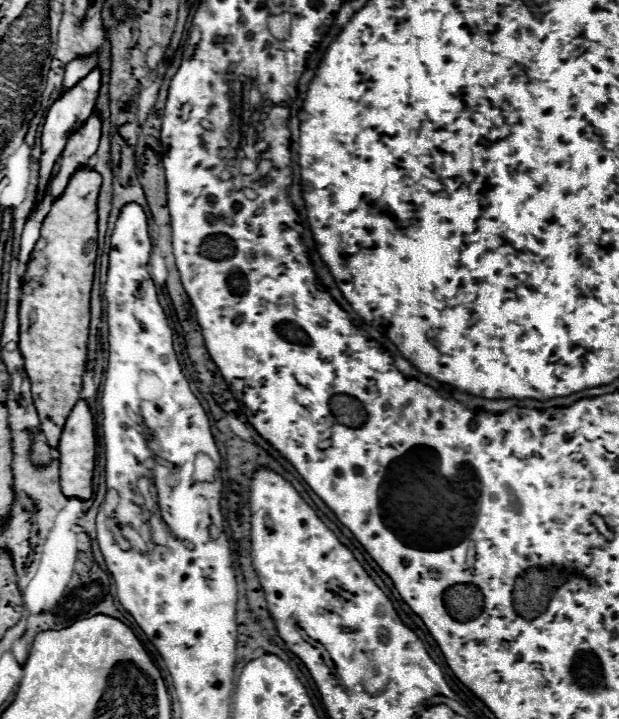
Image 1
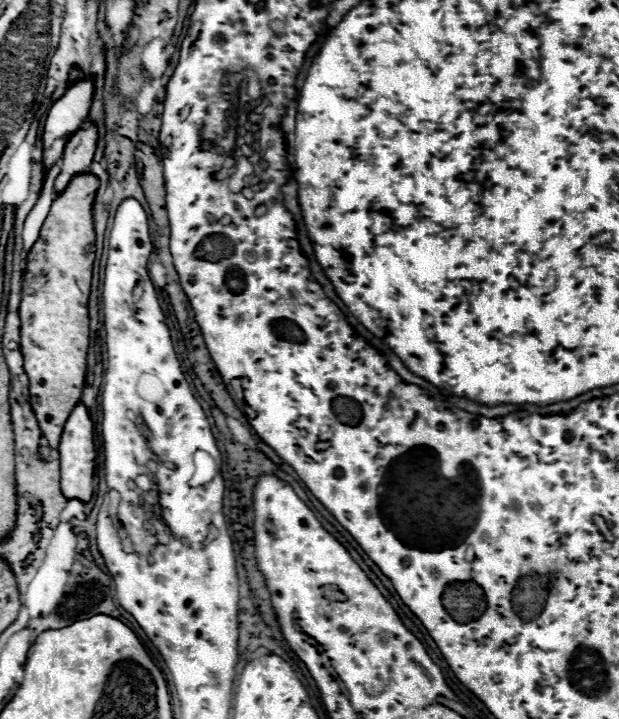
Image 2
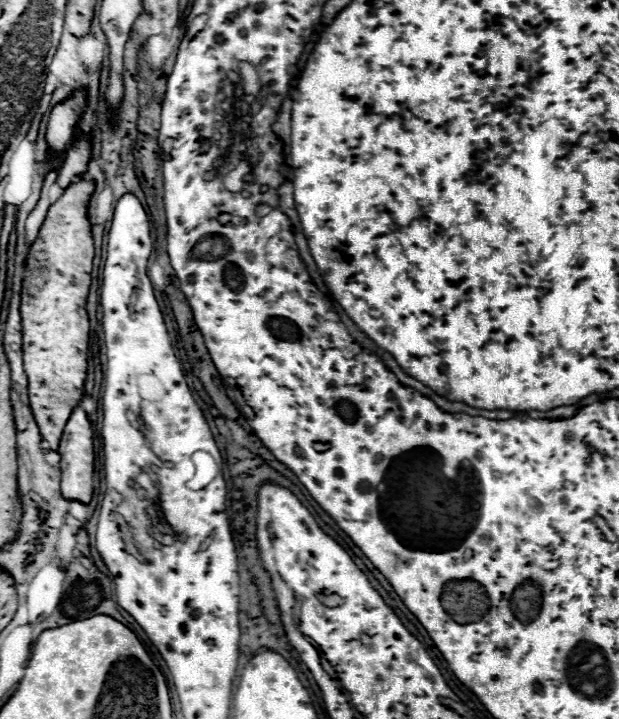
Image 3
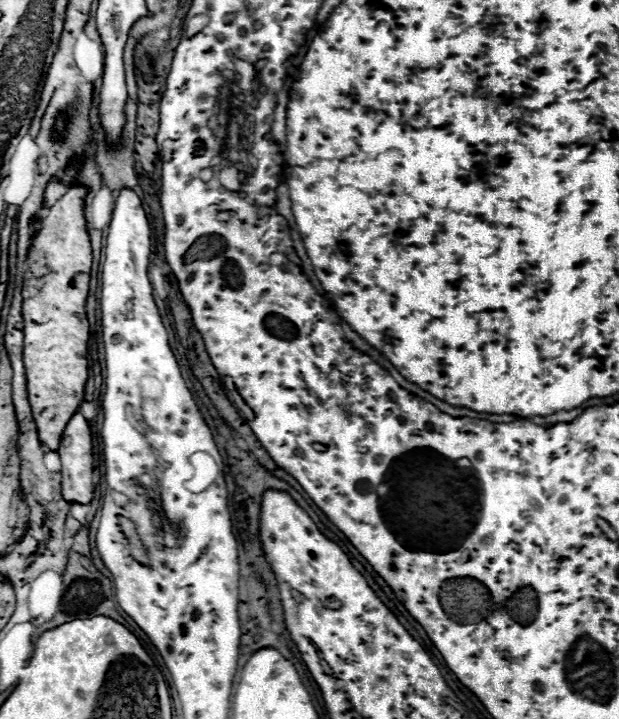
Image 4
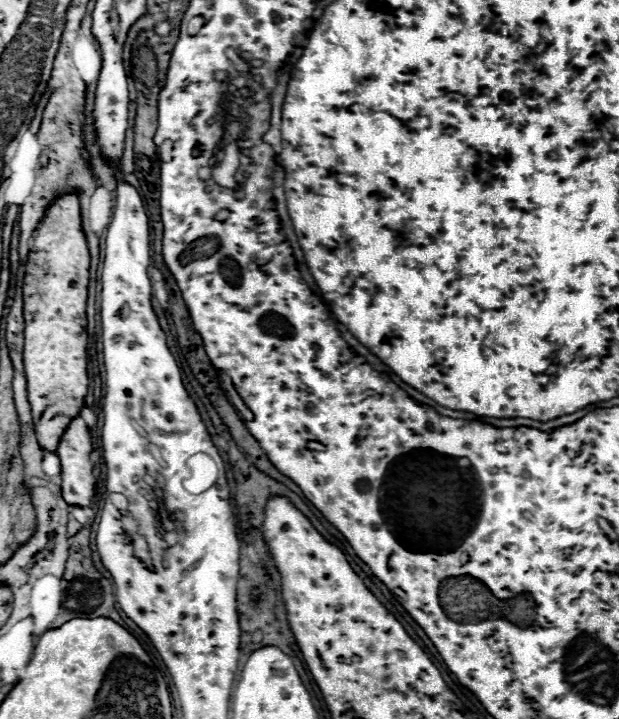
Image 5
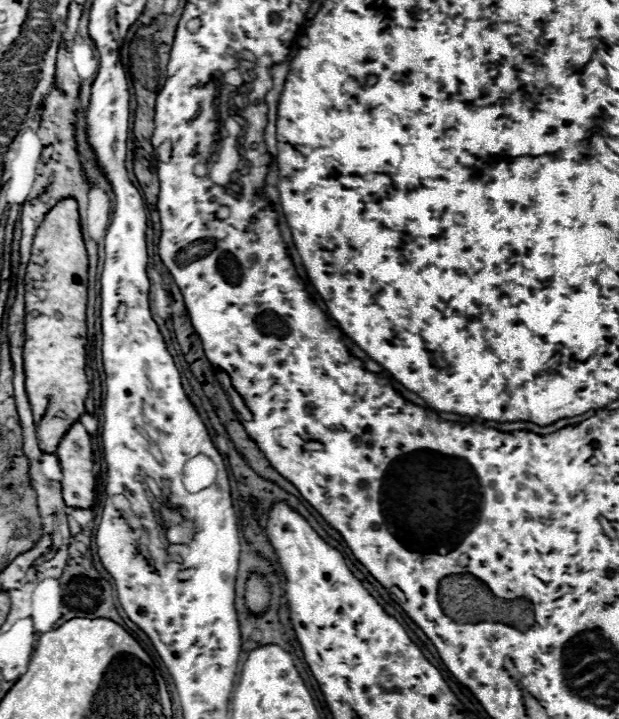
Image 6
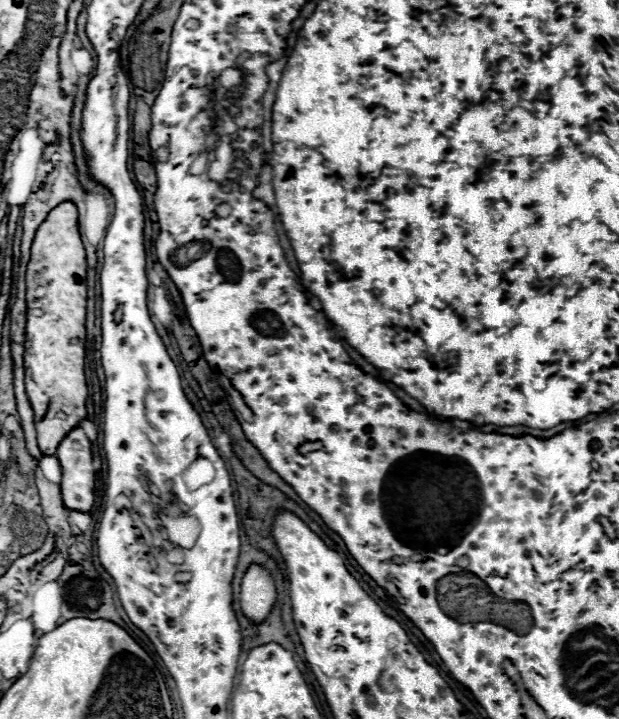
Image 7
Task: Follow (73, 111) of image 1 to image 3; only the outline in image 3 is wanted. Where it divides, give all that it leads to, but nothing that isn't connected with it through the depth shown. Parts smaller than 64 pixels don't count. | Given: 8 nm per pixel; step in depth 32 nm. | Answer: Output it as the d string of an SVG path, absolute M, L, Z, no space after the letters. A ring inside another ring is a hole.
M76 94L72 100L68 100L66 104L60 104L54 108L52 116L50 116L50 126L48 126L48 144L56 150L64 148L64 144L70 140L72 136L72 126L76 124L78 114L84 108L84 96Z

